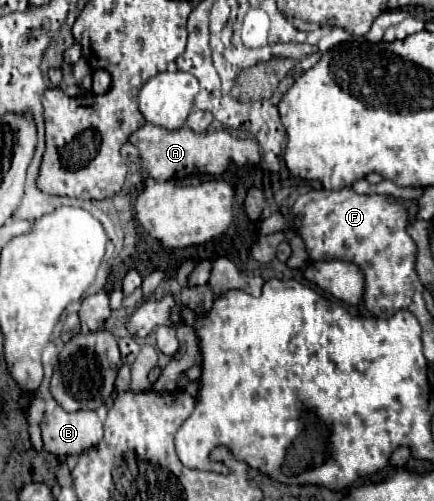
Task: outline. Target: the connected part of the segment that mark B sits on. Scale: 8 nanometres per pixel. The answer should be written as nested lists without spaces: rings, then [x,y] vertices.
[[[56,406],[52,412],[44,412],[40,430],[44,448],[56,456],[80,454],[102,440],[102,422],[94,410],[66,412]]]

